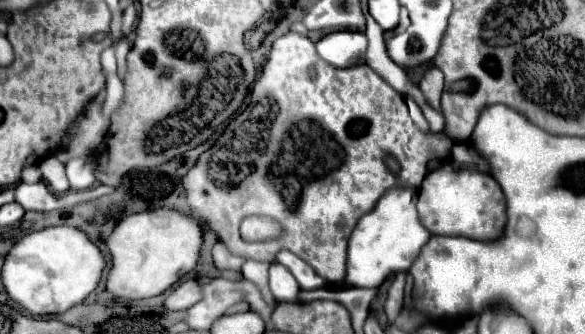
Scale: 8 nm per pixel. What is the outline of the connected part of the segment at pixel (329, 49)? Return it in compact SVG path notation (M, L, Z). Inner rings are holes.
M332 32L326 34L320 42L316 42L316 50L320 58L336 68L356 66L364 62L368 40L360 32Z

